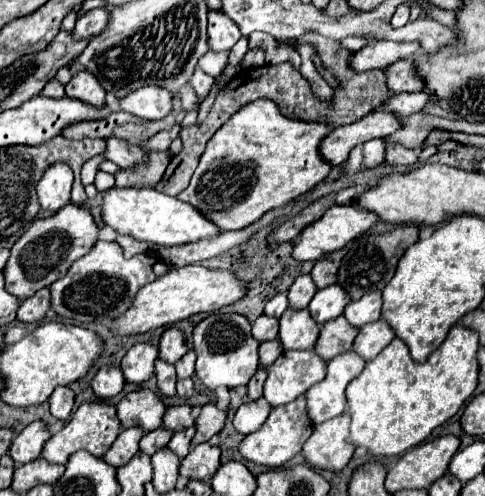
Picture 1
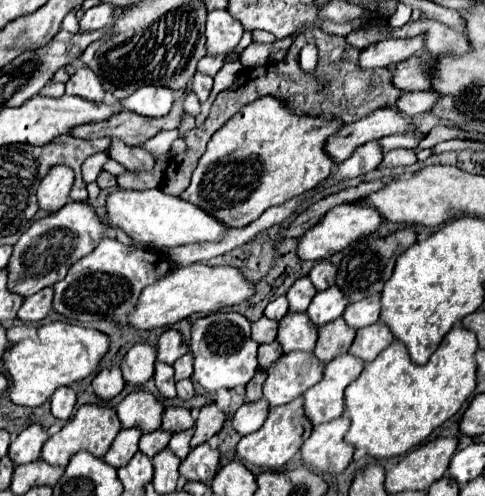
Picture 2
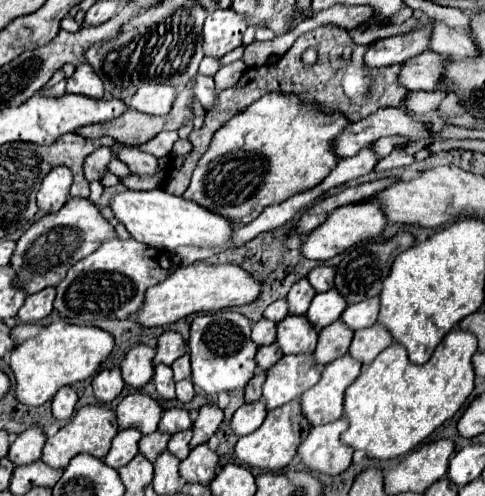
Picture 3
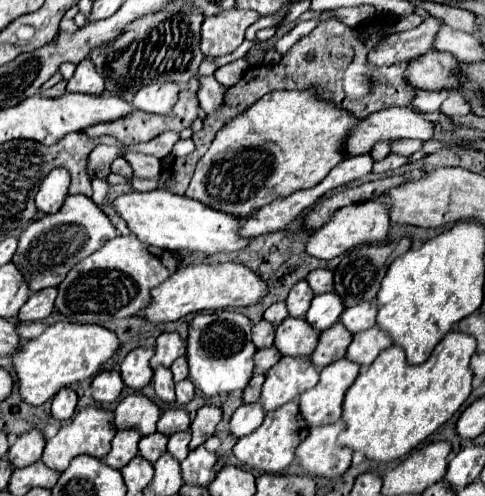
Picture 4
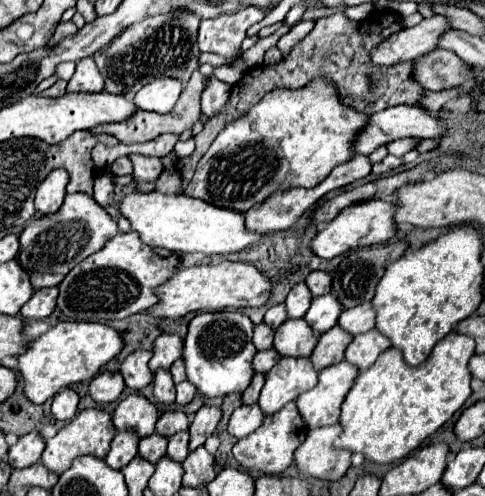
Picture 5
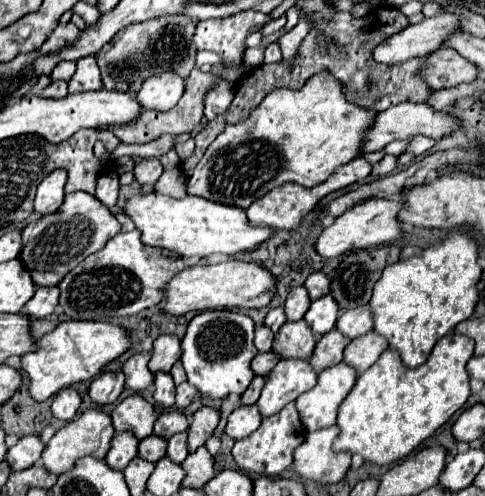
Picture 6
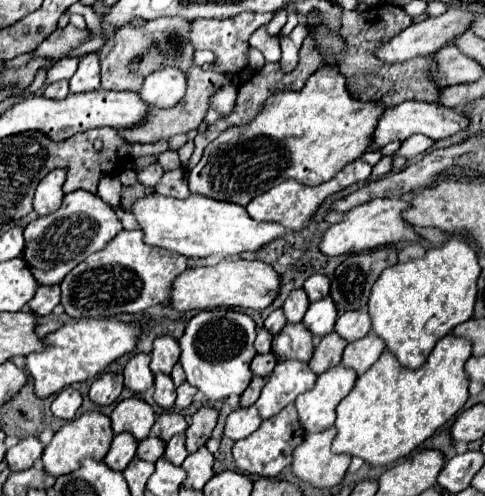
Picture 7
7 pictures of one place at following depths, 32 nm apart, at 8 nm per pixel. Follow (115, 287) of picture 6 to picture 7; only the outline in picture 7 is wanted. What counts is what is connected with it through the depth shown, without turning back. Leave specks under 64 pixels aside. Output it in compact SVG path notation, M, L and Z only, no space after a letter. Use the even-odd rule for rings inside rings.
M122 230L104 250L90 254L62 280L62 300L66 314L80 318L114 318L120 314L138 314L150 306L166 302L172 280L186 270L186 258L144 244L140 230Z

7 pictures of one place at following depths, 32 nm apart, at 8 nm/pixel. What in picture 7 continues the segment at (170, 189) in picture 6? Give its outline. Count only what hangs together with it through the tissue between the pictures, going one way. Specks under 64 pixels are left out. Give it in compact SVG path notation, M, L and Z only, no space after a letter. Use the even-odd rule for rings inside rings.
M176 168L176 170L166 172L166 174L160 178L160 184L156 184L156 192L168 194L168 196L172 196L172 198L186 198L186 196L190 196L184 168Z

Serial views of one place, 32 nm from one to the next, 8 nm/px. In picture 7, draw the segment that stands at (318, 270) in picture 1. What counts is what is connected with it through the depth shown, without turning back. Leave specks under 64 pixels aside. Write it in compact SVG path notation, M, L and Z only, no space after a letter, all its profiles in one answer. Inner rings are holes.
M312 274L312 276L304 282L304 290L306 290L310 302L322 300L324 296L328 296L330 280L328 280L324 274Z

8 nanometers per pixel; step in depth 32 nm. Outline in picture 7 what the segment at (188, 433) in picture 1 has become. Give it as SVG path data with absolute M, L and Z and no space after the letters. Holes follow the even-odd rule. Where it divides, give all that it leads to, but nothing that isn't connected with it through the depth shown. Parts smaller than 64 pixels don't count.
M176 434L176 436L172 436L170 442L166 444L166 454L164 454L164 458L170 460L172 464L176 464L176 466L180 466L180 464L184 462L184 458L188 456L188 452L186 452L186 448L184 448L184 440L186 440L186 434Z

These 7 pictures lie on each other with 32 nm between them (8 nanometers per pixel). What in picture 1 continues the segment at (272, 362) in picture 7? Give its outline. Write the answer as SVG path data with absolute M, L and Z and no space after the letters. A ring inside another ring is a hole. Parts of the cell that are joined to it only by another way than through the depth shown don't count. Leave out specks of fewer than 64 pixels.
M278 338L262 342L260 344L260 364L262 364L262 368L268 368L282 352L284 352L284 348L282 348L282 344L280 344Z

